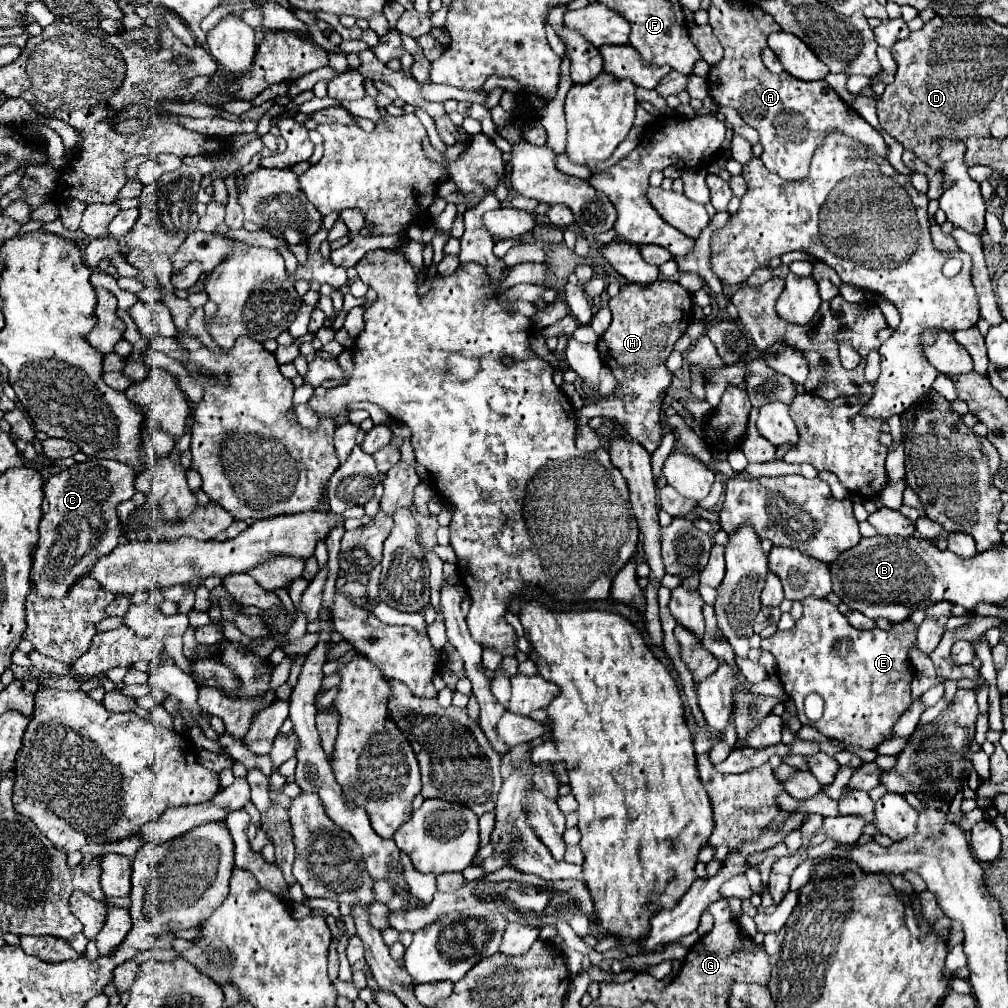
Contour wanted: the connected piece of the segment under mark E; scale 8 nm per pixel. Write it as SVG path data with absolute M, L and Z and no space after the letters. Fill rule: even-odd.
M805 598L803 602L803 618L795 624L793 630L777 632L771 638L761 640L761 648L769 650L777 660L779 680L789 694L789 698L797 704L797 718L801 724L815 726L823 736L831 740L839 740L849 746L859 746L863 750L877 750L877 746L889 738L893 738L893 726L901 718L903 712L911 706L911 682L913 668L909 666L909 650L915 648L917 626L907 618L905 622L893 624L891 630L855 630L849 626L843 614L827 602L825 598ZM817 692L825 700L825 716L817 722L811 722L803 712L803 700L807 694Z

